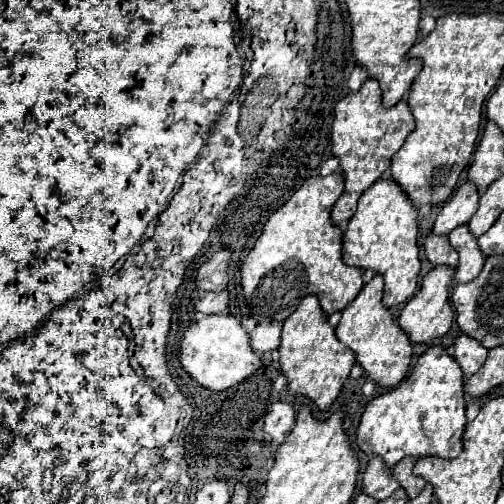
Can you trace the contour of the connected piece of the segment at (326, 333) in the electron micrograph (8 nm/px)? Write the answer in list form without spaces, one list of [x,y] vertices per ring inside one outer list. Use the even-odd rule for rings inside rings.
[[[316,295],[304,297],[298,309],[284,321],[278,353],[280,369],[288,377],[288,391],[310,397],[322,411],[328,411],[338,397],[352,365],[356,363],[356,353],[336,337],[336,329],[328,323],[328,315],[324,315]]]

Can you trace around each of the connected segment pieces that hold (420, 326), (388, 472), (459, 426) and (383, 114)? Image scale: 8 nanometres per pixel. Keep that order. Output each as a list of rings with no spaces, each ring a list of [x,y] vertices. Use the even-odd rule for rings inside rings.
[[[448,265],[434,267],[422,279],[422,287],[416,291],[416,295],[402,307],[398,323],[408,333],[412,343],[428,343],[430,339],[440,337],[450,329],[450,325],[454,321],[454,311],[450,305],[450,283],[454,281],[454,271],[456,271],[456,267],[448,269]]]
[[[372,457],[366,471],[364,471],[364,479],[362,479],[362,491],[376,497],[378,501],[390,497],[400,485],[396,485],[396,477],[392,473],[392,469],[384,469],[384,463],[380,461],[380,457]]]
[[[440,345],[428,347],[412,373],[388,395],[380,405],[380,397],[366,405],[358,427],[358,447],[364,453],[380,455],[386,465],[396,465],[406,455],[438,455],[456,457],[462,451],[462,435],[466,429],[464,373],[456,359]]]
[[[372,77],[364,81],[360,91],[352,91],[336,103],[332,125],[332,153],[340,159],[340,169],[344,171],[346,179],[346,189],[332,209],[332,221],[336,225],[344,225],[354,215],[360,195],[376,179],[380,179],[384,171],[390,169],[394,153],[400,151],[406,137],[416,129],[414,121],[416,119],[412,117],[412,111],[406,101],[400,101],[394,107],[382,105],[380,83]]]

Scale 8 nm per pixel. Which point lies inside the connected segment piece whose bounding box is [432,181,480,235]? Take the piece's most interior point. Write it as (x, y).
(464, 202)

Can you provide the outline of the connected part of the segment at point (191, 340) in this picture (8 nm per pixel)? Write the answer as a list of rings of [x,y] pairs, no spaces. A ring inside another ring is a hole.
[[[208,315],[194,321],[182,339],[180,361],[186,373],[192,375],[202,387],[212,391],[224,391],[232,385],[242,383],[246,377],[262,369],[262,359],[250,347],[250,335],[234,315]]]

